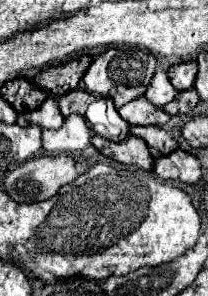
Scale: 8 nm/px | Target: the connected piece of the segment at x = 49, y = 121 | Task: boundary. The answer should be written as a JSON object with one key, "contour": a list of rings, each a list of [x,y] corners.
{"contour":[[[50,95],[48,101],[44,101],[36,111],[30,111],[28,121],[32,125],[42,127],[42,129],[60,129],[64,125],[64,117],[62,117],[62,113],[58,109],[56,97]]]}

